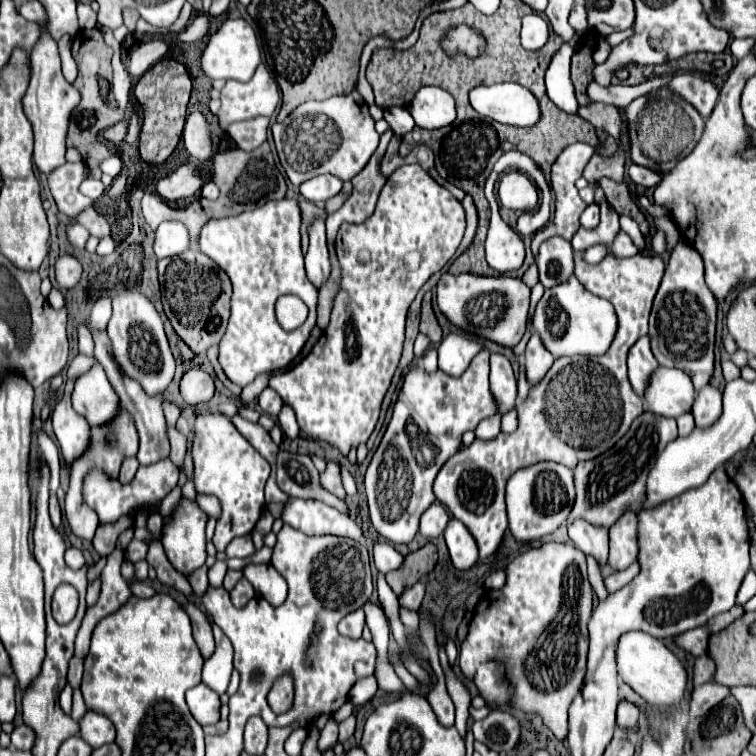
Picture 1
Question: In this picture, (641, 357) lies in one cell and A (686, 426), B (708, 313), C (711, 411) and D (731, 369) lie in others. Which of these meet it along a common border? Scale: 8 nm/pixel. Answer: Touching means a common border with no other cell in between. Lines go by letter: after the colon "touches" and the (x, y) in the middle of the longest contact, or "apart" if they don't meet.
A: apart
B: touches (652, 351)
C: apart
D: apart

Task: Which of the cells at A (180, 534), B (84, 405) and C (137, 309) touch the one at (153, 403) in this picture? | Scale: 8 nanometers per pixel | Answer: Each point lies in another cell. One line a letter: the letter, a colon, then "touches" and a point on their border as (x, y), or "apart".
A: apart
B: touches (110, 383)
C: touches (121, 369)

